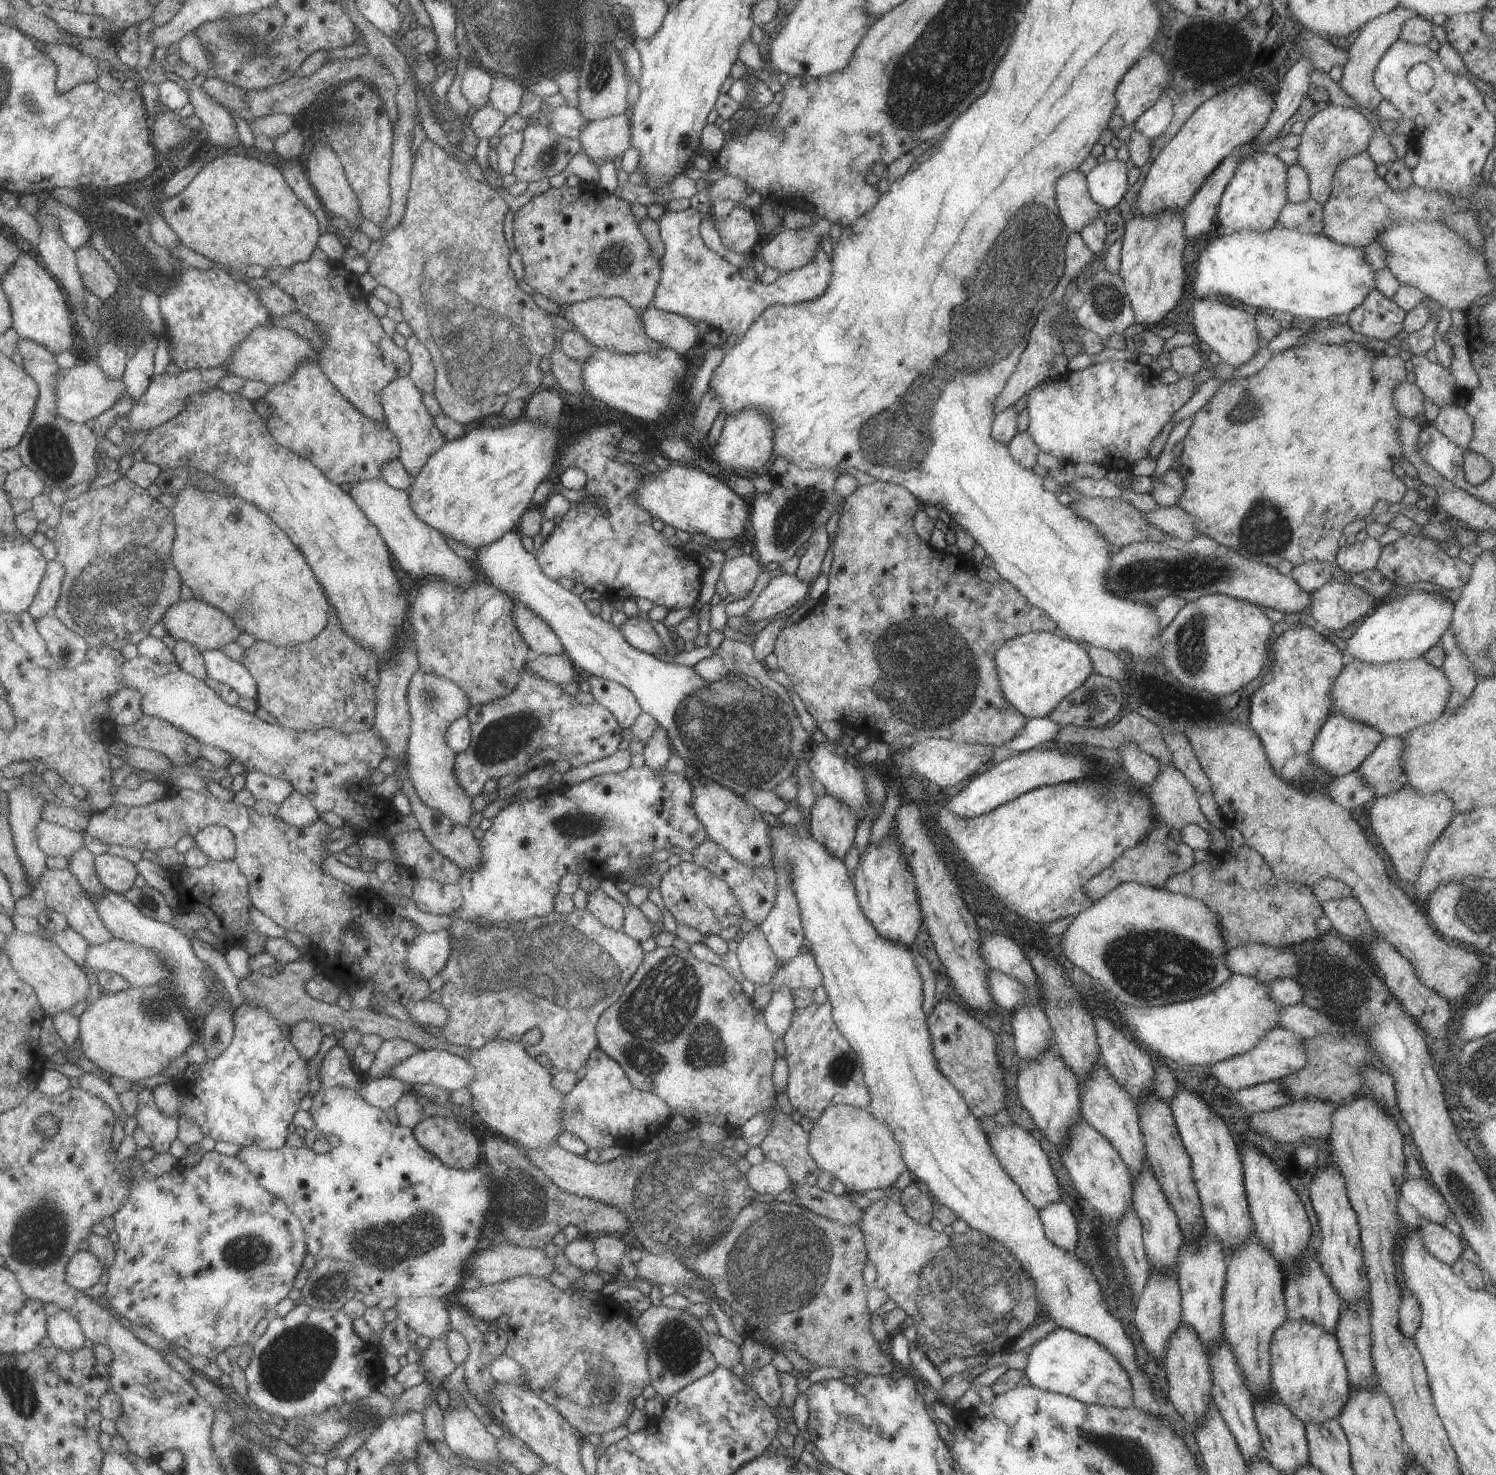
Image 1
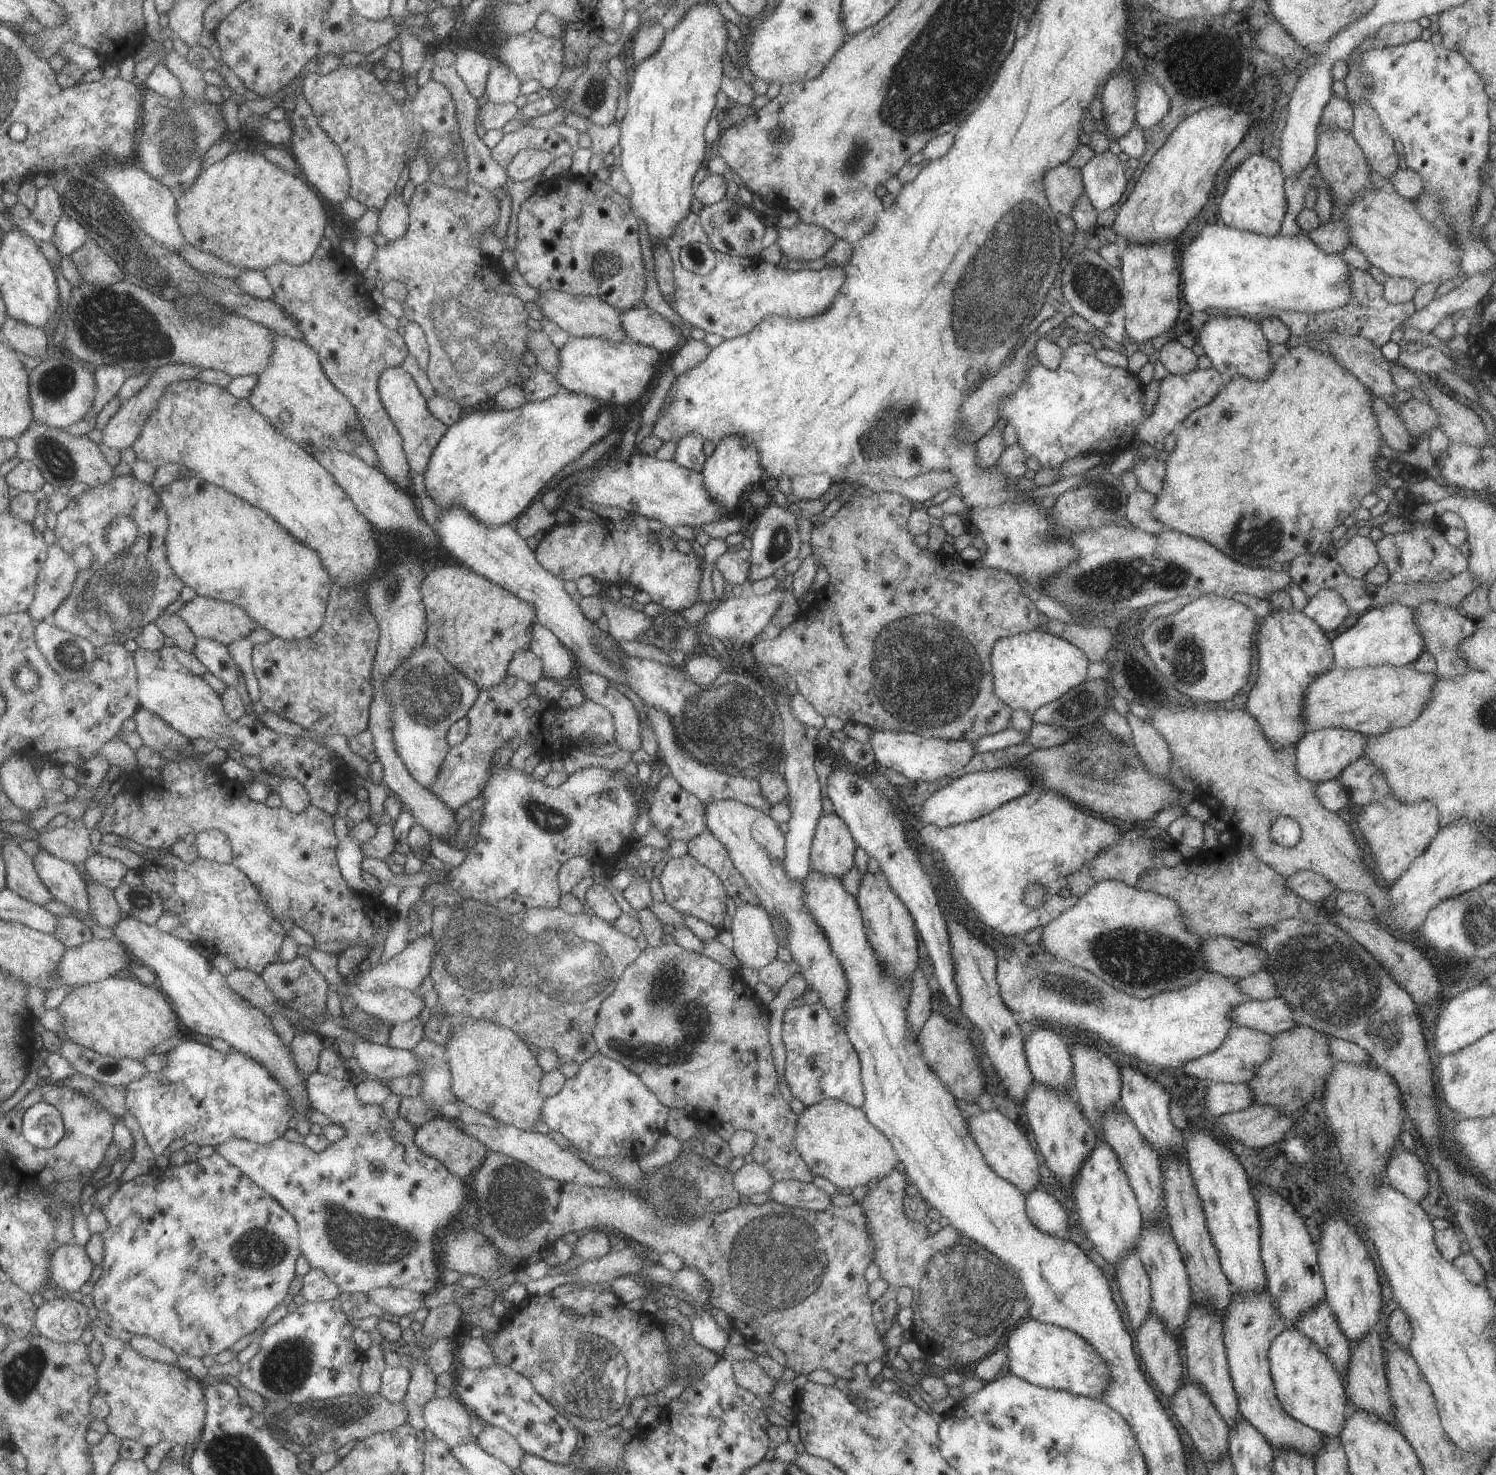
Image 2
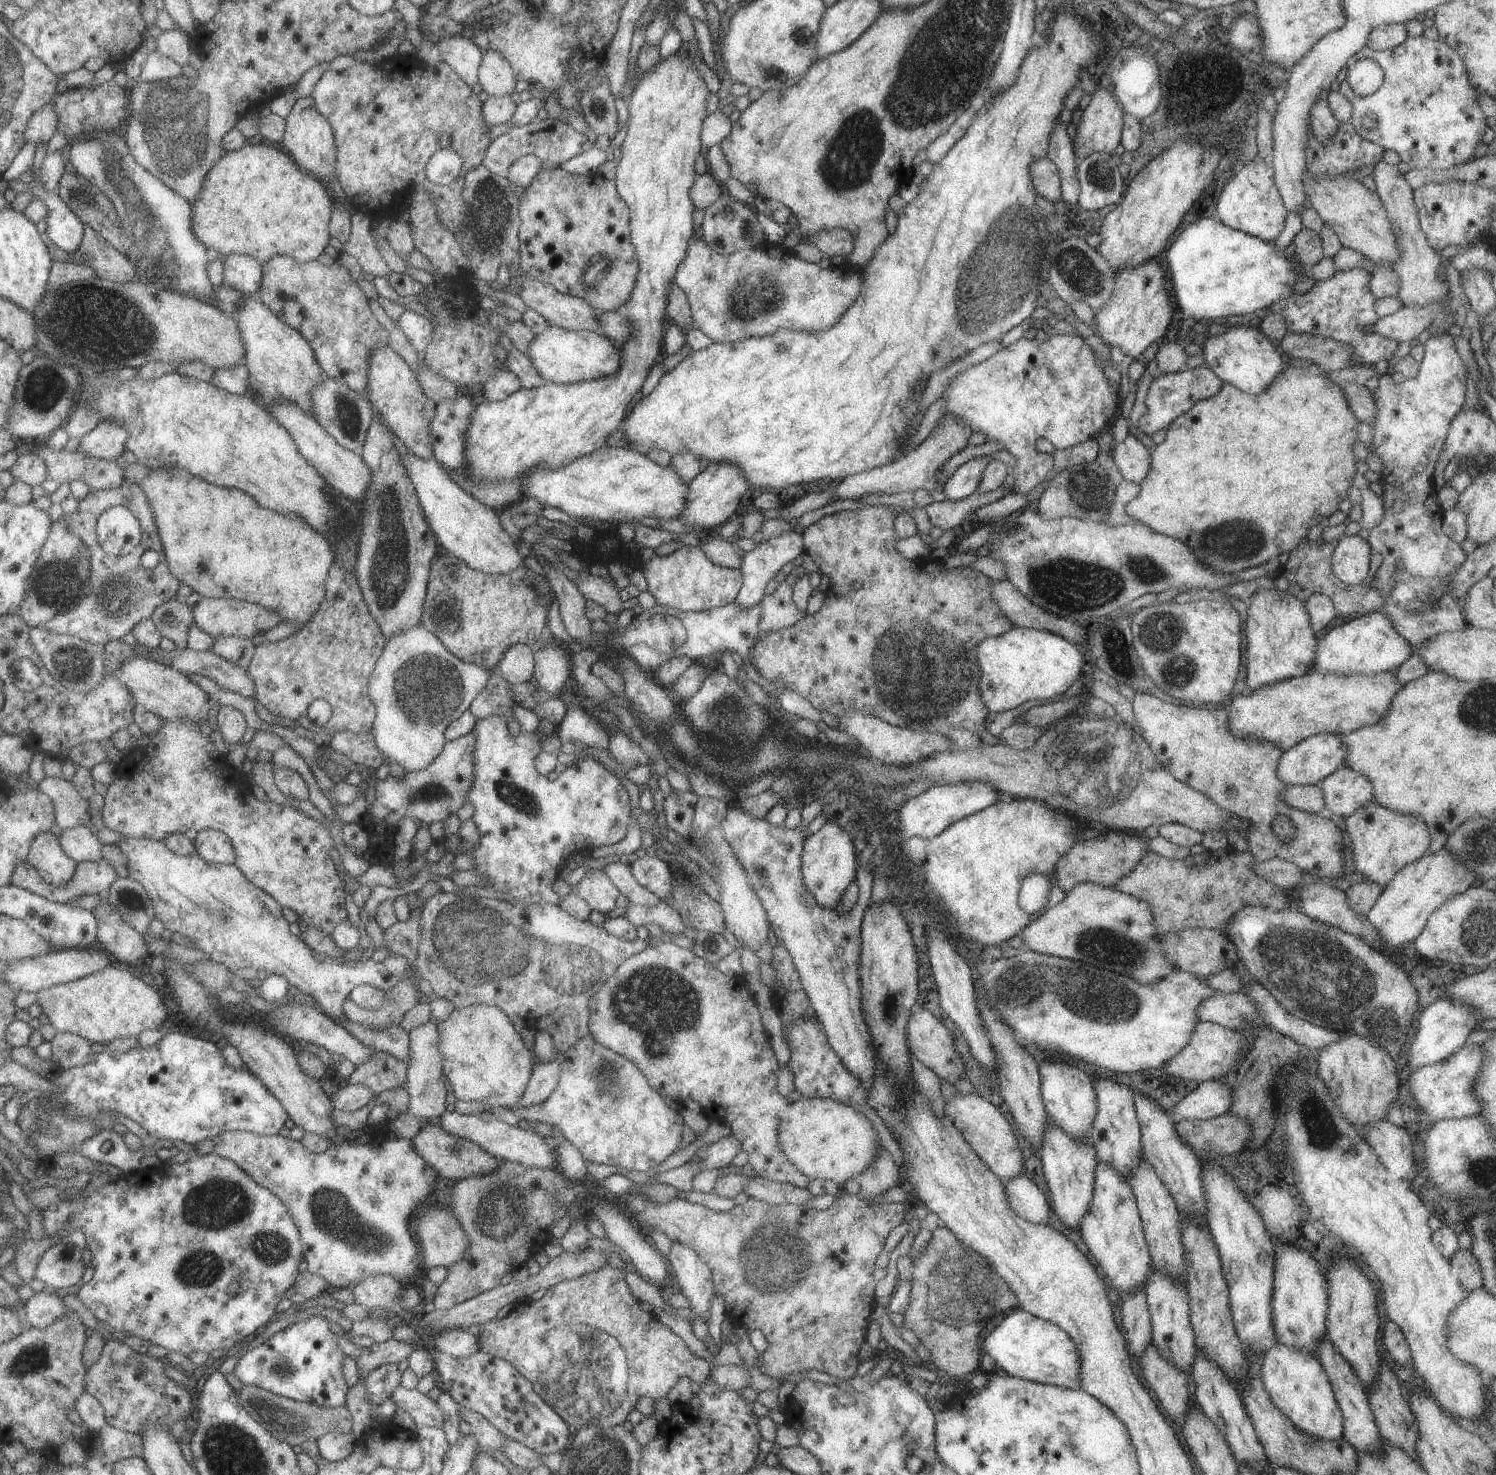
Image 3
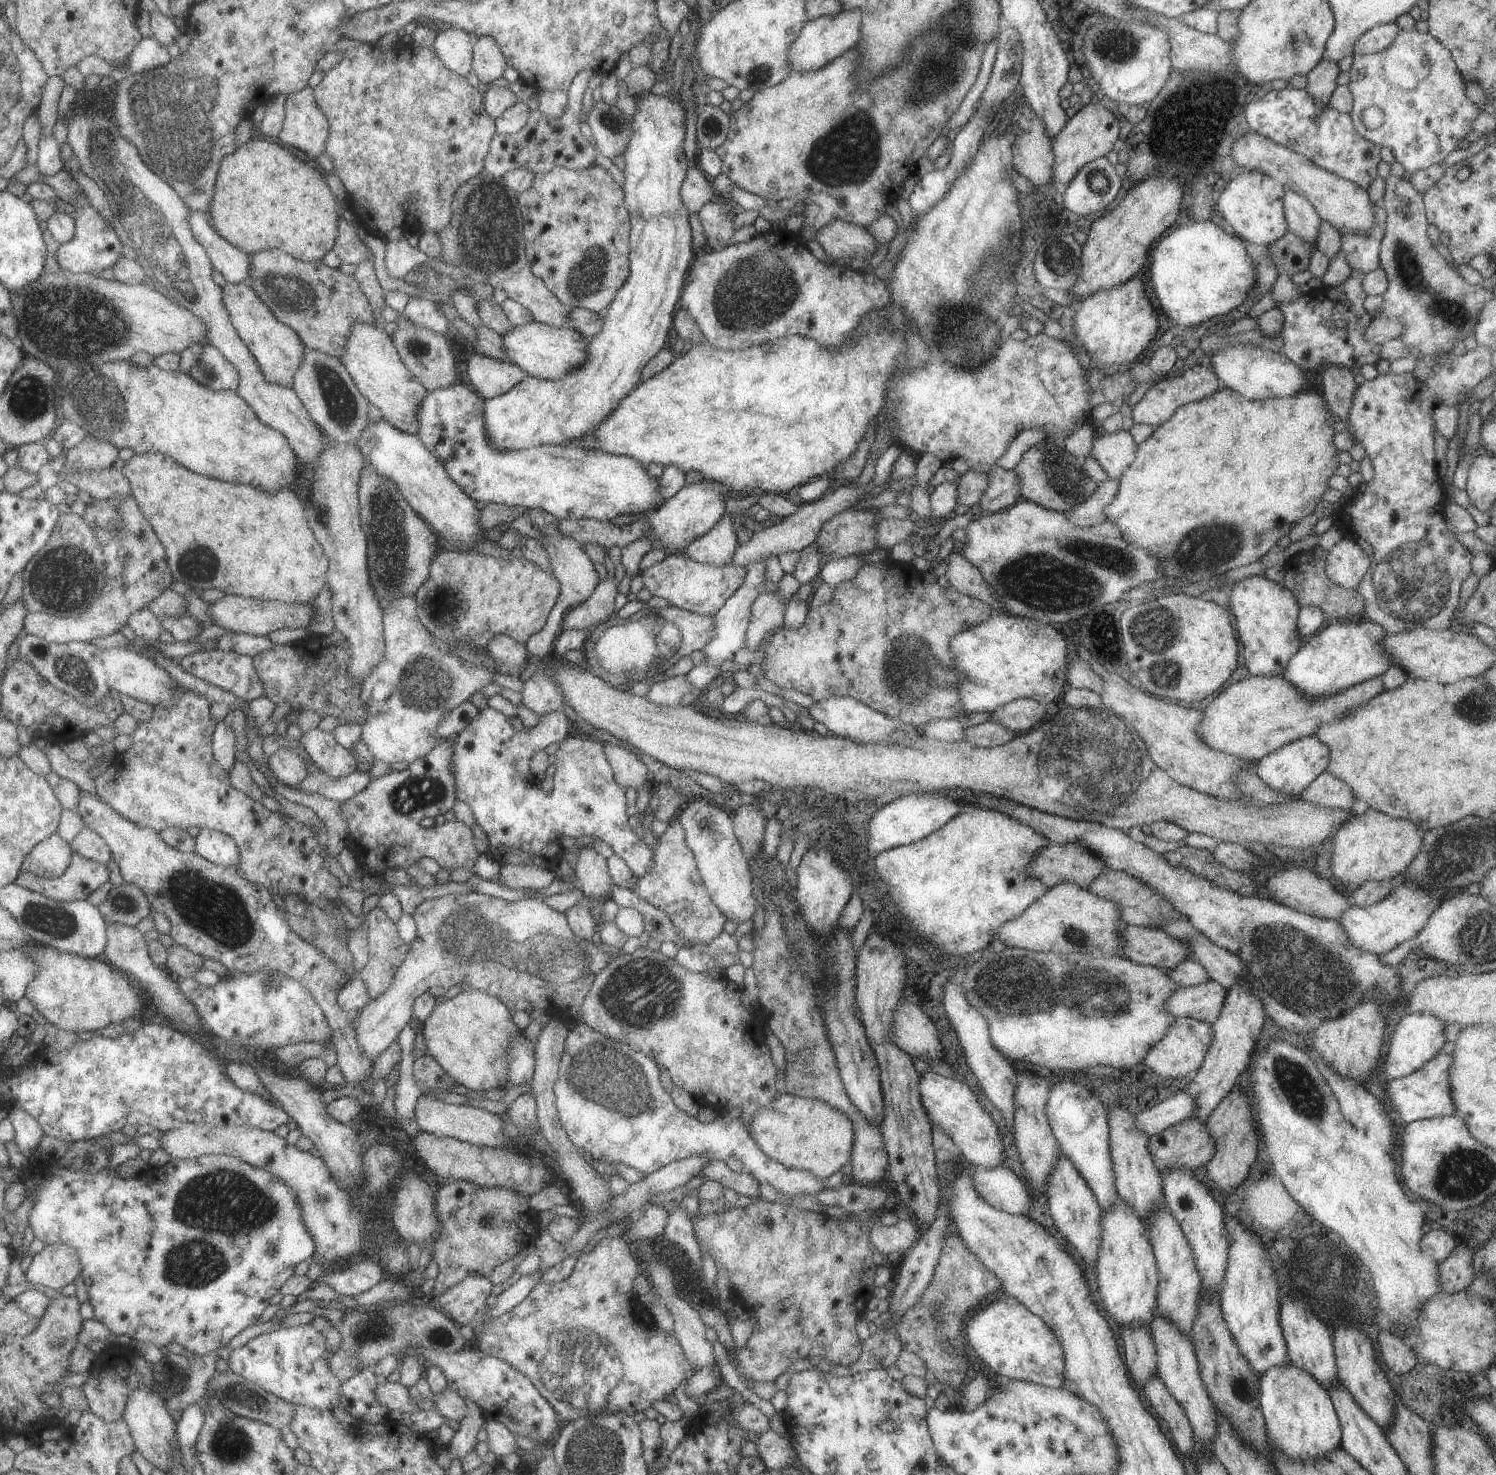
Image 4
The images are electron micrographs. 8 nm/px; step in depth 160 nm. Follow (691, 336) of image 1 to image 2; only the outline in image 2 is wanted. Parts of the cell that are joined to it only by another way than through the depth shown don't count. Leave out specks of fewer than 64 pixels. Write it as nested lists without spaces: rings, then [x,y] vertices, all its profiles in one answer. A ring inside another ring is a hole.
[[[646,305],[620,311],[620,324],[630,342],[644,344],[658,352],[674,352],[683,344],[678,326],[674,326]]]

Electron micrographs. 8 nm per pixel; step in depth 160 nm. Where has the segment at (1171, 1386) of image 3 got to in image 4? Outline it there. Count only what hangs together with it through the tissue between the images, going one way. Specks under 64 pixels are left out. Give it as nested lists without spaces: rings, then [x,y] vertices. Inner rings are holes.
[[[1157,1374],[1148,1378],[1143,1386],[1150,1406],[1154,1408],[1156,1415],[1166,1422],[1166,1426],[1169,1426],[1172,1434],[1170,1439],[1182,1454],[1190,1457],[1194,1452],[1196,1438],[1184,1407],[1170,1394],[1168,1387]]]

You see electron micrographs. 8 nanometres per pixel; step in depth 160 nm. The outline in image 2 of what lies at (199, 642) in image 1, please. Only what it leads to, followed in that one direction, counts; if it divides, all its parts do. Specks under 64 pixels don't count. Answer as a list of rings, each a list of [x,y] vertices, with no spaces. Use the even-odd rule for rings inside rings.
[[[199,595],[191,602],[187,602],[177,614],[190,626],[195,637],[216,640],[226,646],[230,646],[232,642],[236,642],[240,638],[248,638],[252,632],[261,628],[258,622],[252,620],[252,616],[238,604],[200,597]]]

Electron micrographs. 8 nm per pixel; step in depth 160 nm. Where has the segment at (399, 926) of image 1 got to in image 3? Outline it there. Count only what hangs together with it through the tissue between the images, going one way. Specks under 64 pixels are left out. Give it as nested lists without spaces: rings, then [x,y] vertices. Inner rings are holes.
[[[172,719],[171,721],[163,720],[163,727],[161,730],[150,735],[150,739],[151,743],[146,748],[142,748],[144,749],[142,756],[140,756],[140,752],[138,752],[138,772],[126,772],[116,784],[113,784],[108,788],[107,805],[103,810],[107,826],[128,837],[146,837],[154,839],[155,841],[166,840],[168,836],[178,833],[185,834],[187,830],[192,830],[192,828],[197,832],[202,829],[222,831],[231,840],[231,843],[235,848],[237,857],[234,864],[244,873],[244,876],[246,876],[252,884],[255,884],[258,888],[261,888],[266,892],[266,894],[275,898],[280,906],[290,908],[290,910],[297,912],[302,925],[317,928],[332,938],[334,928],[341,922],[346,922],[349,915],[346,911],[346,892],[342,885],[341,876],[332,861],[332,857],[330,857],[330,850],[335,846],[328,828],[326,828],[322,822],[315,820],[302,810],[296,809],[296,807],[289,805],[288,803],[281,805],[269,800],[258,800],[258,798],[254,796],[254,793],[252,793],[252,788],[248,790],[246,784],[244,784],[246,790],[242,788],[242,784],[240,784],[240,786],[238,786],[238,784],[230,784],[230,782],[226,780],[226,776],[224,776],[224,772],[230,770],[230,768],[228,768],[228,762],[218,753],[218,750],[214,747],[210,737],[202,734],[200,726],[196,723],[193,723],[192,721],[183,721],[182,719]]]

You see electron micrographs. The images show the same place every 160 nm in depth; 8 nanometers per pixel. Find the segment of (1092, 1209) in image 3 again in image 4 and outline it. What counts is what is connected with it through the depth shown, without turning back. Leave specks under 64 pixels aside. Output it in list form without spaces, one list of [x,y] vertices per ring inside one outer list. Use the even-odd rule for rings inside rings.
[[[1118,1197],[1111,1207],[1102,1211],[1101,1239],[1098,1258],[1095,1262],[1096,1272],[1098,1272],[1097,1283],[1099,1284],[1107,1312],[1112,1315],[1111,1318],[1114,1317],[1117,1322],[1120,1322],[1121,1326],[1140,1323],[1148,1327],[1149,1322],[1156,1314],[1159,1270],[1153,1252],[1154,1250],[1150,1244],[1145,1224],[1134,1210],[1134,1207]]]

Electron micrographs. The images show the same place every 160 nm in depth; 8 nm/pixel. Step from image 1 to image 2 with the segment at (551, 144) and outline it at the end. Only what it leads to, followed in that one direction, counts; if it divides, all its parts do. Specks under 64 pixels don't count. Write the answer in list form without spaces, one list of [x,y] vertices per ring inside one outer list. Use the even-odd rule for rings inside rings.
[[[534,148],[518,152],[506,169],[511,182],[526,181],[537,175],[543,175],[544,170],[554,162],[555,158],[546,150]]]

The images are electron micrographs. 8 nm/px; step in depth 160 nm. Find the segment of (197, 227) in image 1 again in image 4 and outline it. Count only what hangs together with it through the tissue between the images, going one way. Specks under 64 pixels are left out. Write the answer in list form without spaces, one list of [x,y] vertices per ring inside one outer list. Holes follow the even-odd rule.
[[[254,138],[238,147],[220,161],[215,193],[209,206],[211,225],[222,238],[253,255],[268,249],[278,249],[298,260],[320,260],[333,248],[339,235],[340,208],[332,194],[324,172],[289,147],[268,138]]]

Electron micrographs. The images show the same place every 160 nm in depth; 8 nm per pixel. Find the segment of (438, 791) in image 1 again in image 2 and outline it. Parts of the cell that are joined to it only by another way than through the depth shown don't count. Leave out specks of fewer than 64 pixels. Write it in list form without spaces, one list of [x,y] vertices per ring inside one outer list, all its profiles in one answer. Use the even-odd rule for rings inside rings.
[[[424,642],[384,680],[386,698],[392,712],[392,740],[410,775],[424,788],[436,782],[440,766],[450,750],[447,735],[450,726],[467,713],[478,700],[481,689],[446,660],[438,648]]]

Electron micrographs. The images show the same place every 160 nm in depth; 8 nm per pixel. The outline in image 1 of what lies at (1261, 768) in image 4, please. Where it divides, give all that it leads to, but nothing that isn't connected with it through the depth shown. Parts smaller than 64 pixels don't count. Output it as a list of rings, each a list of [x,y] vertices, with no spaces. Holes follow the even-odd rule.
[[[1332,712],[1314,741],[1311,757],[1323,771],[1329,772],[1333,778],[1339,777],[1356,771],[1384,737],[1377,728],[1369,724]]]

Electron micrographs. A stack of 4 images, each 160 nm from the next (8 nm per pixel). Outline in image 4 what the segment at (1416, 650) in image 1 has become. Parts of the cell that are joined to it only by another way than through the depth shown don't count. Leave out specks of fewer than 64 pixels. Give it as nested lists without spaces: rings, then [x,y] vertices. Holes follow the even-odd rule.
[[[1373,620],[1366,622],[1338,622],[1332,621],[1319,634],[1312,635],[1305,639],[1302,648],[1289,660],[1283,677],[1288,679],[1298,690],[1301,690],[1307,697],[1325,697],[1336,694],[1338,691],[1354,686],[1365,680],[1381,677],[1390,667],[1391,658],[1389,652],[1383,647],[1382,639],[1386,634],[1384,628]]]

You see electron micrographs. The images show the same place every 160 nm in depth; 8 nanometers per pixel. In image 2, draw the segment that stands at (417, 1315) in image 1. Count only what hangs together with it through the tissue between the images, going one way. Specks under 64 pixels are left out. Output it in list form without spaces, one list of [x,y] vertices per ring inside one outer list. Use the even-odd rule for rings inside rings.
[[[381,1287],[368,1292],[366,1296],[368,1302],[399,1317],[415,1314],[418,1308],[425,1306],[424,1295],[407,1289]]]

